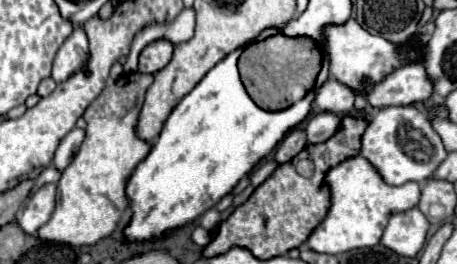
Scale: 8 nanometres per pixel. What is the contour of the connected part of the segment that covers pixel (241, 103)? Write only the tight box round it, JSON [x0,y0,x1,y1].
[124,48,314,242]

